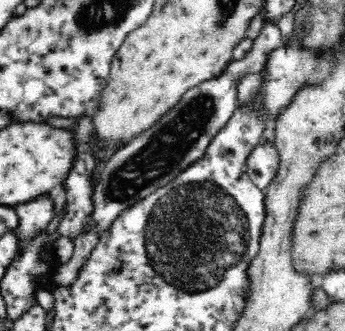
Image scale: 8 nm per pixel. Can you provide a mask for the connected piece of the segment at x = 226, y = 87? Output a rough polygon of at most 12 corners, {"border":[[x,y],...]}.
{"border":[[265,18],[248,56],[193,86],[105,163],[55,283],[68,287],[125,208],[204,154],[239,81],[285,45]]}

